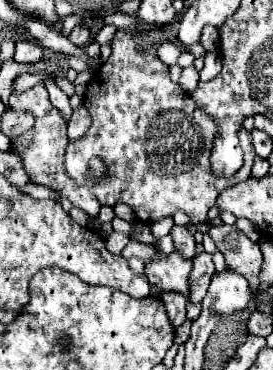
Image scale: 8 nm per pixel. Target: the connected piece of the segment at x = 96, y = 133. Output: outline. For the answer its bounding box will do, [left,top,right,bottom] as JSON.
[65,30,255,224]

